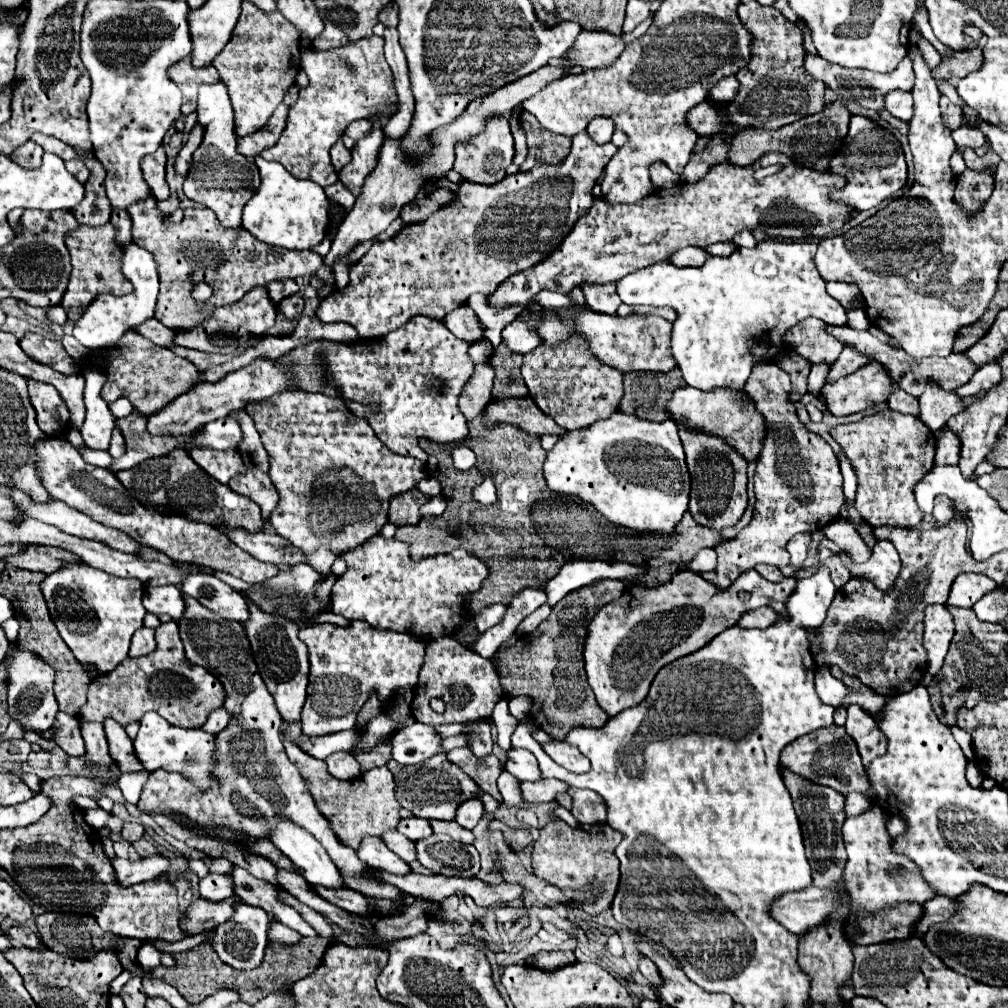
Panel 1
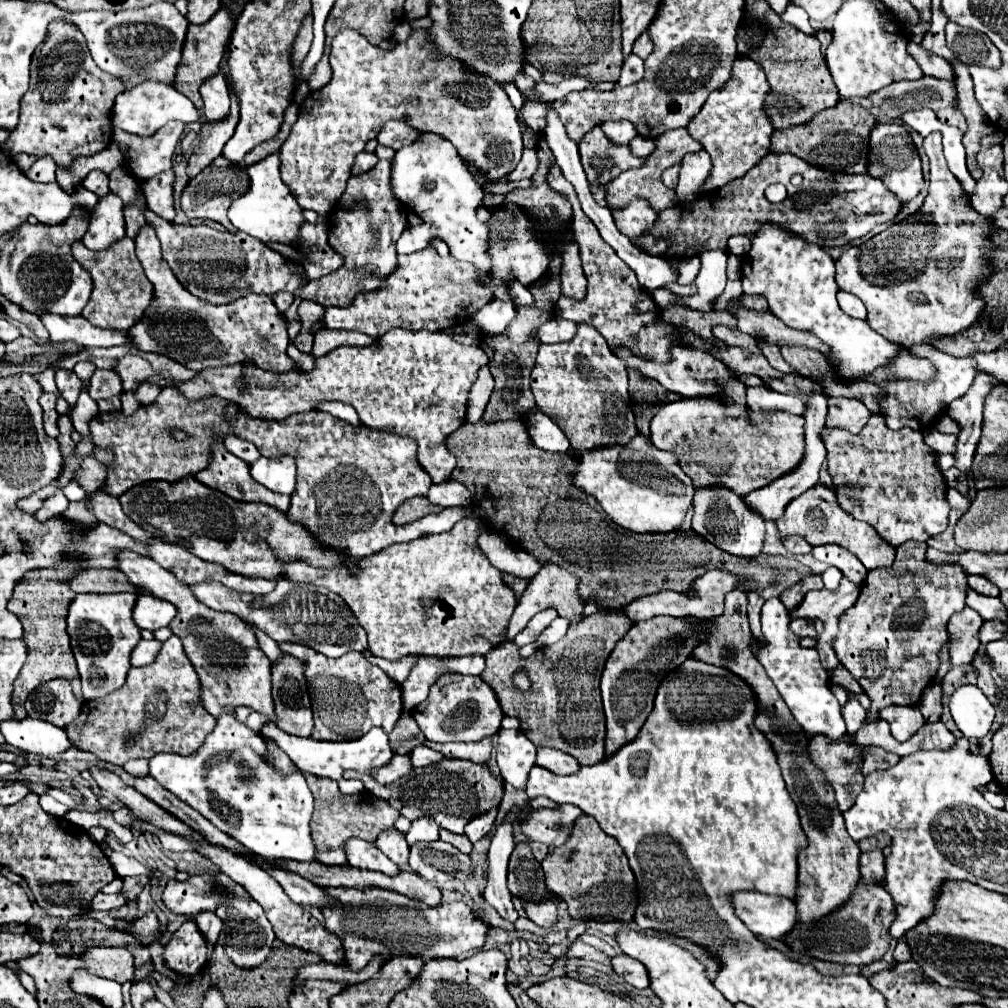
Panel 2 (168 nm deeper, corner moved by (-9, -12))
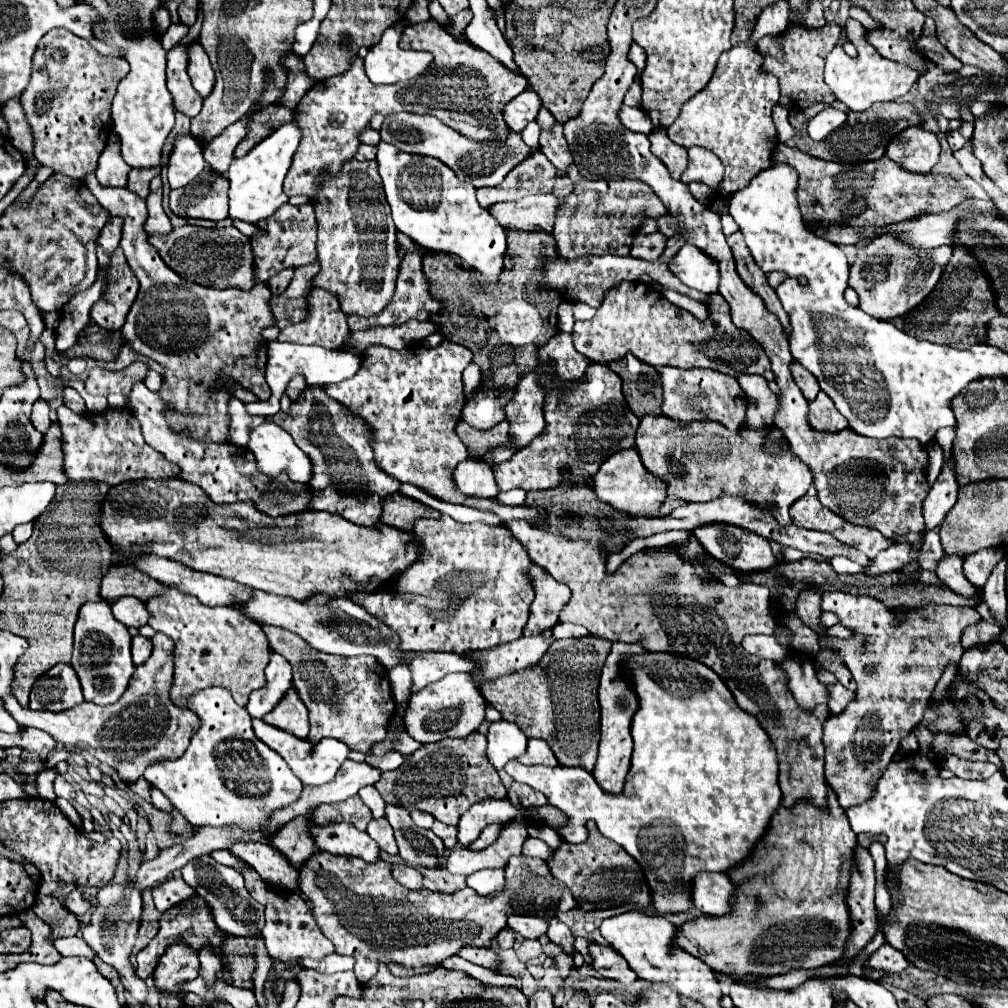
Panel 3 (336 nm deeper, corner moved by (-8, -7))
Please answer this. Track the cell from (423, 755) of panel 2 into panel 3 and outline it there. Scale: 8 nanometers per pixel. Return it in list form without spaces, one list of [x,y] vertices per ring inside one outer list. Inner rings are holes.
[[[392,751],[384,757],[368,757],[368,763],[374,763],[378,765],[382,771],[390,771],[390,769],[398,769],[404,761],[408,761],[410,755],[404,755],[404,753],[398,753],[398,751]]]

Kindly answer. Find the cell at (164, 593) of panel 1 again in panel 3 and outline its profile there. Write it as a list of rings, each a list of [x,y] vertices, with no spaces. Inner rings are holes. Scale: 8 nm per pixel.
[[[132,597],[116,599],[112,603],[112,613],[126,627],[136,627],[136,629],[144,627],[150,619],[150,611],[148,611],[146,603],[142,603],[140,599],[132,599]]]

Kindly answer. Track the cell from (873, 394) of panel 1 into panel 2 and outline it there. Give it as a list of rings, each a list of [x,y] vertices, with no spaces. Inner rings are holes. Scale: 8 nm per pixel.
[[[829,398],[829,428],[843,428],[849,432],[861,432],[869,420],[869,410],[859,398]]]

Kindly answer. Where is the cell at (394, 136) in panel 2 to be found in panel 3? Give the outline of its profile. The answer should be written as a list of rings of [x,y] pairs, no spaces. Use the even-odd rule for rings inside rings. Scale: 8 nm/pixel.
[[[396,113],[388,115],[380,129],[382,141],[398,147],[406,153],[416,155],[430,155],[446,163],[462,181],[472,183],[474,187],[494,187],[498,185],[520,161],[524,161],[532,149],[526,147],[526,143],[520,139],[520,133],[510,133],[506,141],[488,141],[478,143],[472,139],[466,139],[464,135],[452,131],[444,123],[440,123],[434,115],[414,115],[414,113]]]

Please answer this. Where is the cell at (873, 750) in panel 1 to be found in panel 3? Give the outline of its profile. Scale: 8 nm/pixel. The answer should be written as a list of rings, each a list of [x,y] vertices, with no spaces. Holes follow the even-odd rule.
[[[836,683],[836,685],[828,687],[828,691],[832,693],[830,703],[828,703],[828,707],[830,707],[830,711],[832,711],[832,713],[840,713],[840,711],[844,711],[844,707],[848,707],[848,703],[852,703],[852,699],[856,699],[854,691],[850,691],[850,689],[842,687],[840,683]]]

